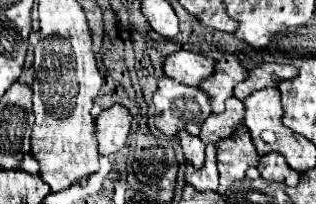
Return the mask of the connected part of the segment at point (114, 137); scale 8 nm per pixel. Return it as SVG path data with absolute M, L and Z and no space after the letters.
M115 103L113 107L105 109L97 117L97 141L99 141L99 155L117 153L125 147L129 129L131 129L131 113L127 107Z

